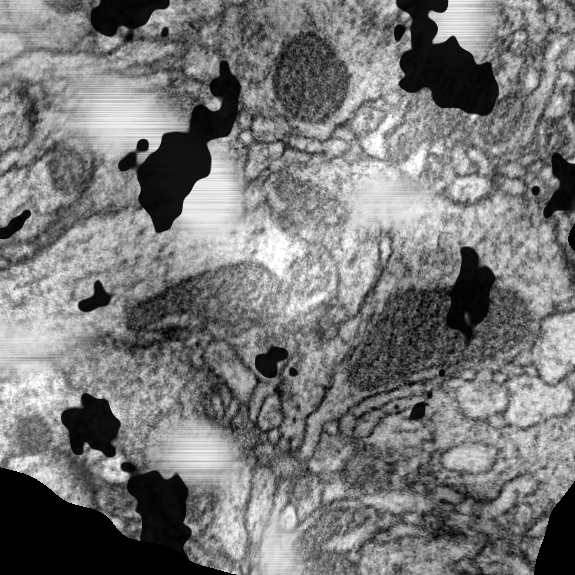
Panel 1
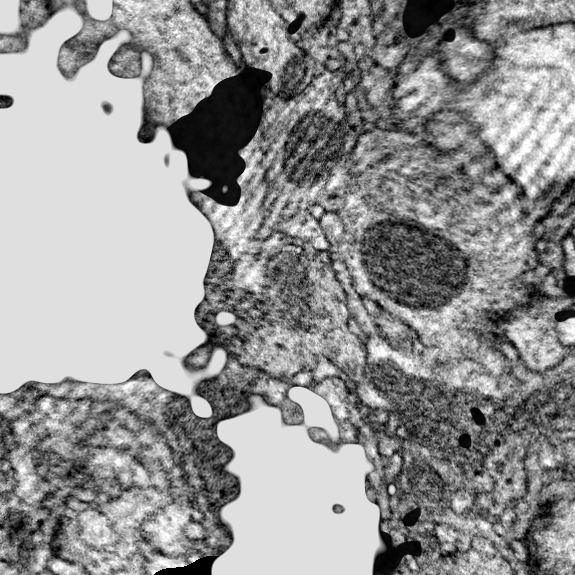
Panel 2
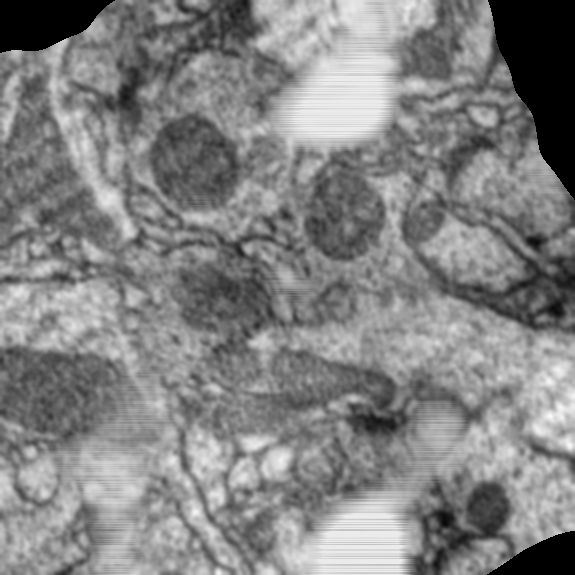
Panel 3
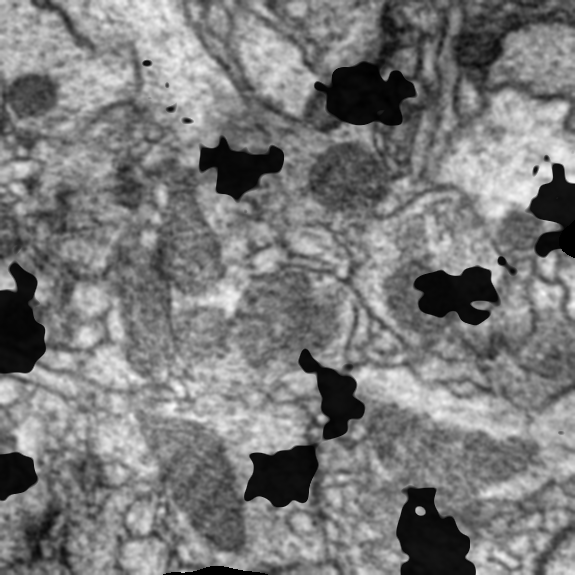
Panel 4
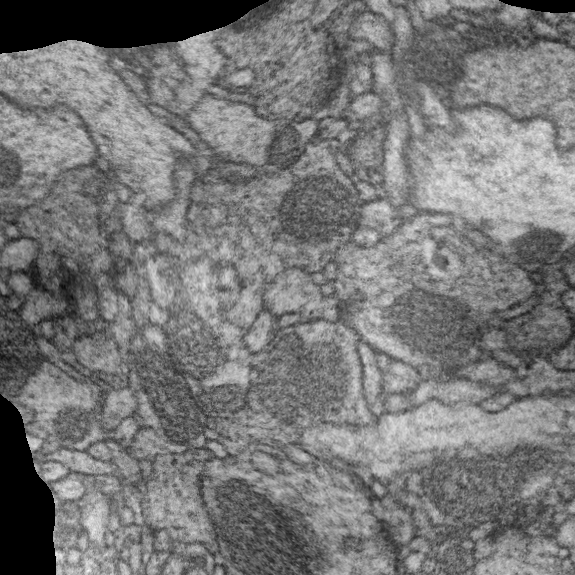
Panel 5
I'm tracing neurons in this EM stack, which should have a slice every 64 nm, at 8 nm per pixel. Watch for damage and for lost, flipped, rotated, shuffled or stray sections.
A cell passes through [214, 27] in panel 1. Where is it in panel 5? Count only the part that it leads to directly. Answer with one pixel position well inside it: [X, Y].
[380, 216]

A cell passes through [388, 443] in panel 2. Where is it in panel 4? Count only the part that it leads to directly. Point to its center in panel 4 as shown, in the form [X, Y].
[342, 463]

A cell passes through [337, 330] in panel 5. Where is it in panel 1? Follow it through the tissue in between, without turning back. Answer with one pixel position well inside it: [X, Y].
[334, 201]

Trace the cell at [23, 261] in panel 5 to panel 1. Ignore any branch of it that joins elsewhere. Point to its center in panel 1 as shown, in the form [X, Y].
[114, 470]

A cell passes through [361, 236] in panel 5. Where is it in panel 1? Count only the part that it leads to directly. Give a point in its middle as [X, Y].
[201, 62]

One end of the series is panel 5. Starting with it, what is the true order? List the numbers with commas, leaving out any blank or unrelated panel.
5, 4, 3, 2, 1

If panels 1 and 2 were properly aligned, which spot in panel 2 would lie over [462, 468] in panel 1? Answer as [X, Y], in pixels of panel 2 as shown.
[84, 527]

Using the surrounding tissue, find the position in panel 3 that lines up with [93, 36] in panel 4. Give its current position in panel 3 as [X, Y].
[540, 431]

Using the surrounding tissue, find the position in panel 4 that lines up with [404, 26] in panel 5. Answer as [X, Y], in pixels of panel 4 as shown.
[457, 13]

